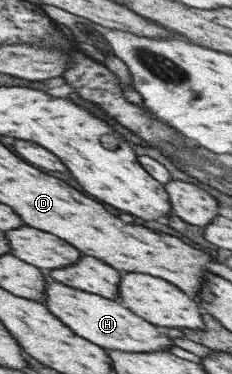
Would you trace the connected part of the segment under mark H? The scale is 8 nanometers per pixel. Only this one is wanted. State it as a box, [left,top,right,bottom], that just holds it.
[44,280,172,352]

